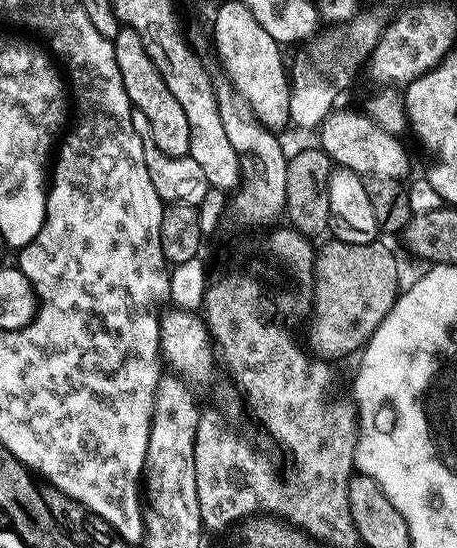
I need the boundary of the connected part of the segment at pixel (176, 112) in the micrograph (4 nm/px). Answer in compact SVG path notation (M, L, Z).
M123 27L113 40L117 67L121 71L121 83L125 87L127 98L131 100L134 108L140 109L149 118L157 147L161 147L165 155L188 156L189 119L185 119L185 111L181 108L181 103L177 103L177 98L174 97L173 91L169 91L161 71L153 63L142 34L134 27Z

